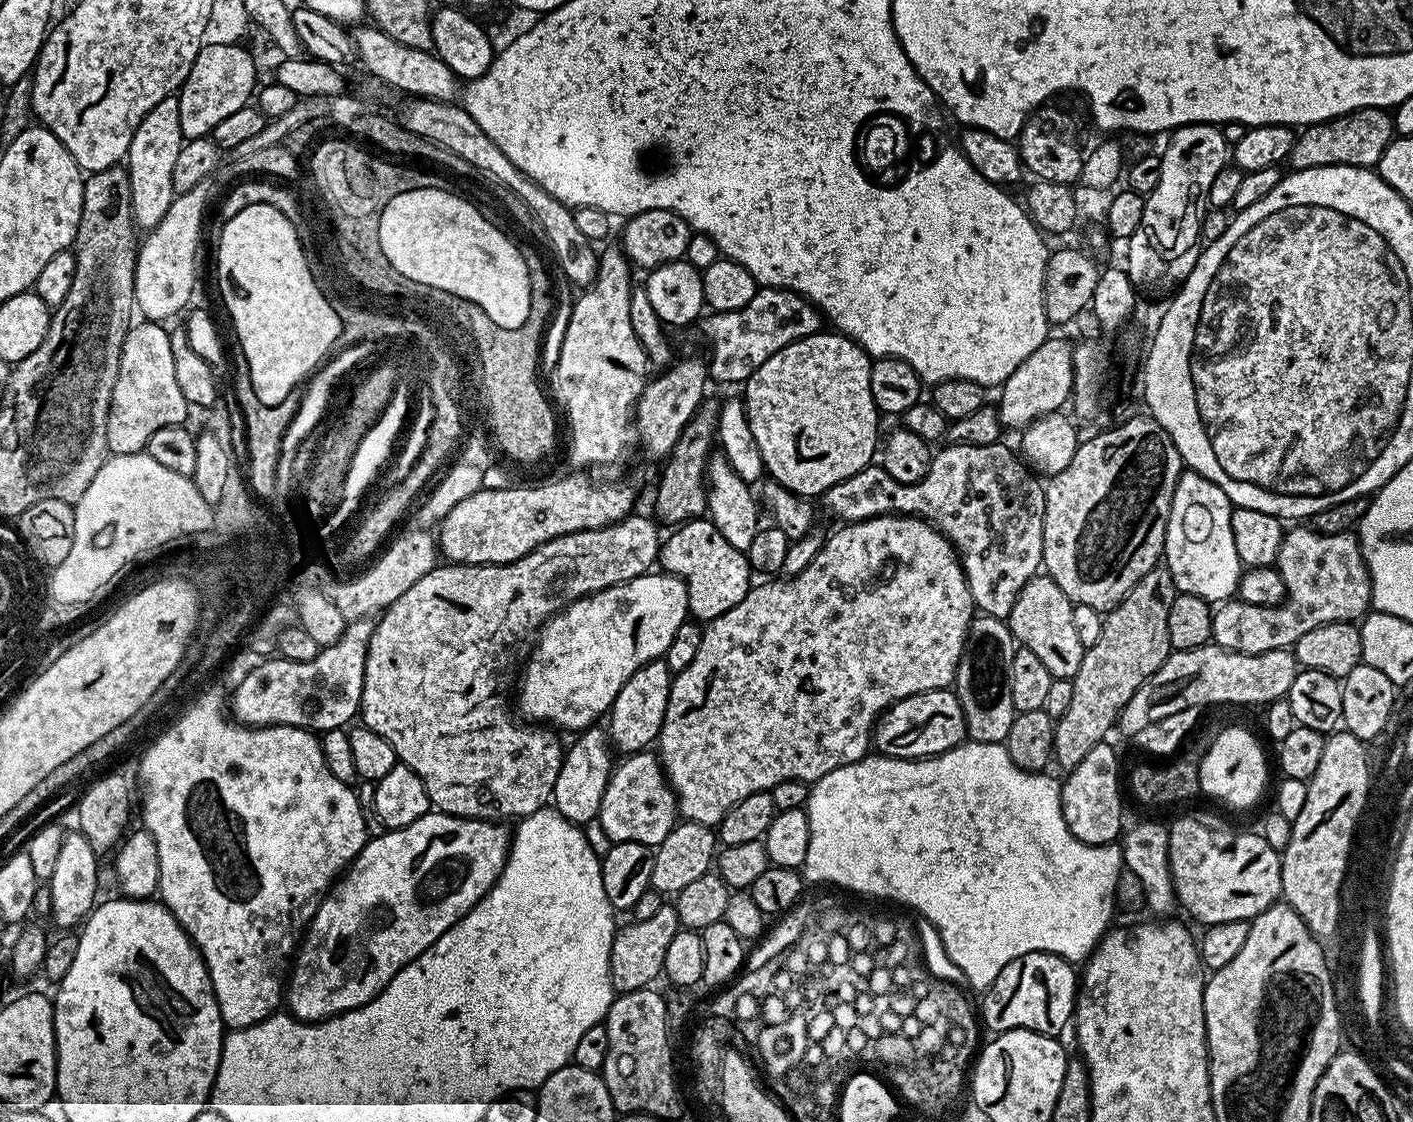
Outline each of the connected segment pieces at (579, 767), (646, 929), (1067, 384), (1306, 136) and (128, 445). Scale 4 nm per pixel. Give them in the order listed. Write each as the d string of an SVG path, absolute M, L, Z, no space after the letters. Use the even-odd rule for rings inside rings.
M600 726L583 729L573 740L576 741L572 745L567 745L560 773L554 782L551 803L560 816L570 823L588 826L591 820L593 823L599 817L602 794L606 794L608 779L612 777L614 752L607 731Z
M664 902L656 914L645 920L633 919L619 929L612 937L612 949L610 950L610 978L612 987L617 993L638 990L655 985L656 979L661 979L666 962L666 949L674 939L674 934L681 931L680 919L675 907L671 903Z
M1049 338L1010 374L1010 378L999 389L1000 404L998 411L1000 423L1005 429L1023 430L1040 416L1061 411L1069 403L1074 382L1074 362L1072 361L1073 345L1064 340Z
M1359 108L1344 116L1307 125L1298 135L1287 165L1293 171L1321 168L1324 165L1353 165L1369 168L1379 165L1381 156L1395 137L1391 115L1380 108Z
M133 323L128 329L122 354L118 382L114 386L112 405L106 426L109 453L118 455L143 452L148 439L162 426L184 424L190 405L178 386L174 354L170 354L170 332L163 323Z

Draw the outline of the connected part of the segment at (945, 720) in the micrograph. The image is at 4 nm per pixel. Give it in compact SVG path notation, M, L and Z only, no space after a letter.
M951 687L926 690L910 694L910 698L902 698L884 711L872 730L875 751L881 756L895 756L898 760L941 756L967 740L966 714L962 714L962 702L958 702Z

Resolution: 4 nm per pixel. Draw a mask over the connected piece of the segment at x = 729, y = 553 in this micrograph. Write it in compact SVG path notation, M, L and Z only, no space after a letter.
M708 518L687 520L673 527L663 537L658 564L665 573L678 577L686 586L688 611L697 621L717 620L726 610L738 606L753 587L754 573L748 565L747 555L735 549L719 533L718 527Z

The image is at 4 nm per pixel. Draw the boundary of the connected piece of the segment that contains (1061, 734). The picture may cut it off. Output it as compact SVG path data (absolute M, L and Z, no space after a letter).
M1157 566L1151 568L1146 574L1142 574L1142 578L1131 590L1122 598L1122 602L1117 604L1111 612L1103 617L1104 625L1102 626L1102 634L1098 634L1098 642L1094 642L1094 646L1084 649L1084 657L1082 658L1082 666L1078 666L1078 674L1072 681L1074 686L1074 695L1070 698L1070 706L1066 709L1066 714L1062 714L1060 720L1055 721L1052 730L1052 754L1055 763L1060 763L1064 770L1070 770L1074 766L1078 766L1078 762L1082 762L1082 758L1086 758L1086 754L1090 754L1090 750L1094 750L1094 746L1105 743L1107 734L1111 728L1120 719L1120 712L1126 706L1126 702L1130 702L1130 698L1134 698L1134 694L1139 690L1144 683L1162 666L1162 662L1166 662L1166 658L1173 652L1173 646L1170 642L1170 606L1174 606L1174 598L1178 595L1176 590L1176 583L1171 574L1169 574L1167 567Z

